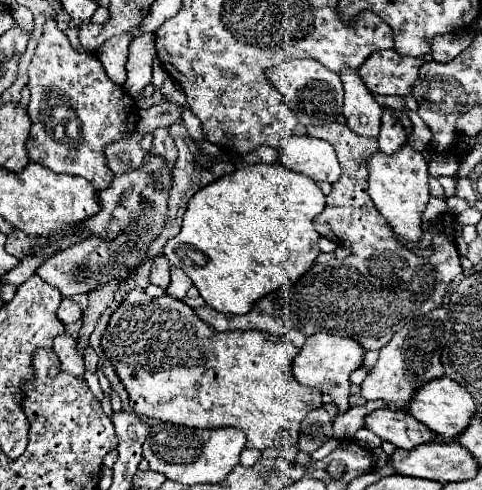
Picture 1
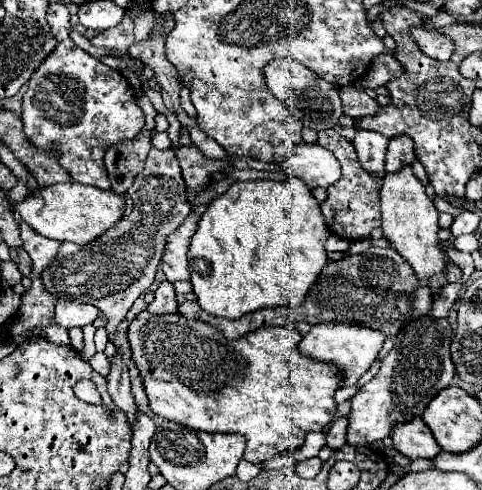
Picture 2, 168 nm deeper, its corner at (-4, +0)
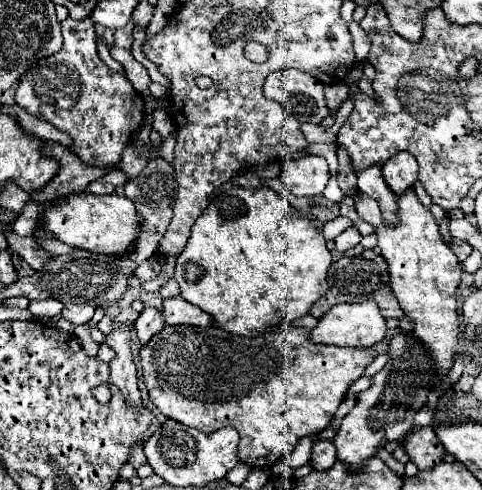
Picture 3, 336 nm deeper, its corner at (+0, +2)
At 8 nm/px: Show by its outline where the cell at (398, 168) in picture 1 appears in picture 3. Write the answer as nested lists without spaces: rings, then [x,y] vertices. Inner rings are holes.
[[[414,189],[406,195],[394,195],[398,203],[398,223],[378,225],[378,247],[390,269],[390,287],[400,301],[402,311],[414,319],[414,335],[428,347],[438,377],[434,383],[440,383],[442,377],[452,367],[452,353],[458,345],[458,315],[456,315],[456,289],[460,283],[460,263],[454,251],[444,243],[438,231],[438,223],[432,217],[430,209],[424,207]]]

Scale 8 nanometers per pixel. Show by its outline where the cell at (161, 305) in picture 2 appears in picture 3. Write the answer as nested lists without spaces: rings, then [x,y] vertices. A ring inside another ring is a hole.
[[[146,305],[144,311],[140,313],[140,317],[136,319],[134,327],[136,327],[136,333],[138,333],[140,343],[146,343],[152,335],[156,335],[164,327],[162,309],[152,307],[152,305]]]

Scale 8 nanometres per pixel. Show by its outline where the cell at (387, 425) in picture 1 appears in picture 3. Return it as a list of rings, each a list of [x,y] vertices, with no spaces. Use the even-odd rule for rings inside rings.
[[[432,427],[412,429],[404,439],[404,451],[410,457],[410,461],[416,463],[420,471],[430,469],[436,463],[440,463],[442,455],[446,453],[436,433],[432,431]]]

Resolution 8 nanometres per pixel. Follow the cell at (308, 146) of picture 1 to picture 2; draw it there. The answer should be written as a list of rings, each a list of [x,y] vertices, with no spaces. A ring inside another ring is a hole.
[[[308,143],[298,145],[294,157],[280,163],[280,169],[288,177],[304,181],[310,189],[330,187],[340,177],[340,165],[336,157],[328,149]]]

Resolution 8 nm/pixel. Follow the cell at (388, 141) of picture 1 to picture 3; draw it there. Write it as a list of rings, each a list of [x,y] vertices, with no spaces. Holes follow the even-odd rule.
[[[400,151],[382,165],[382,175],[394,193],[404,193],[418,179],[418,163],[410,153]]]

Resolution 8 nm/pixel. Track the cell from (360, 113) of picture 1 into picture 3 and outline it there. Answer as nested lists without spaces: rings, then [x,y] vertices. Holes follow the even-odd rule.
[[[366,167],[366,171],[358,171],[356,175],[358,175],[358,191],[378,201],[384,223],[396,223],[396,201],[390,187],[386,187],[386,181],[382,179],[382,169]]]

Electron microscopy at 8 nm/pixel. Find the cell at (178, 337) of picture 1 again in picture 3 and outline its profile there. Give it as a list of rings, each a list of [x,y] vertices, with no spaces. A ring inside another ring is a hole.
[[[166,325],[146,347],[140,347],[142,375],[150,401],[168,419],[204,433],[234,427],[240,435],[238,459],[250,467],[270,467],[280,457],[292,453],[298,439],[304,435],[318,435],[330,425],[348,387],[362,377],[366,365],[376,357],[374,349],[316,345],[308,339],[308,333],[310,331],[304,327],[274,327],[258,337],[240,337],[220,327]]]

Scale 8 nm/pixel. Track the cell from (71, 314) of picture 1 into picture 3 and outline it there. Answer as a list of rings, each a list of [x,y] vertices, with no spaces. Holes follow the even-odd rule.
[[[70,303],[70,305],[64,305],[64,309],[62,309],[62,317],[74,325],[88,323],[92,319],[92,315],[94,315],[94,307],[90,307],[90,305]]]

